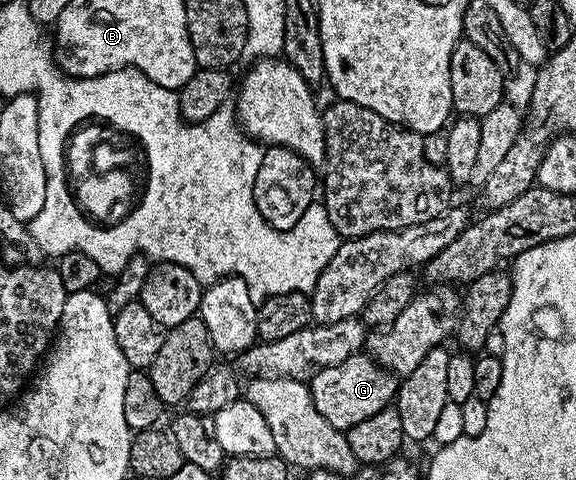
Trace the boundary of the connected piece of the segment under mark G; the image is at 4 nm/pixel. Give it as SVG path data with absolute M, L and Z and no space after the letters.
M359 352L348 356L340 364L324 368L308 382L312 404L316 404L316 412L332 424L332 428L348 431L360 420L368 420L368 416L376 416L376 412L395 401L399 379L375 362L369 354Z

